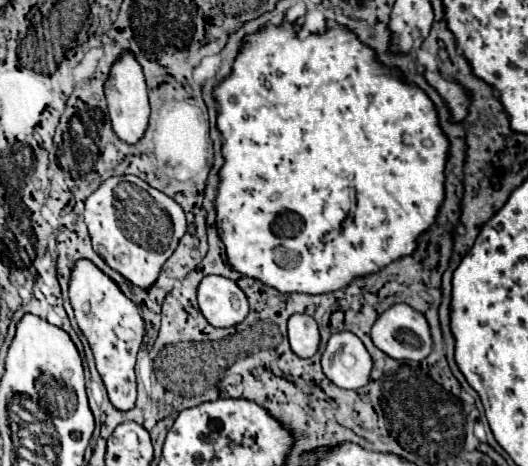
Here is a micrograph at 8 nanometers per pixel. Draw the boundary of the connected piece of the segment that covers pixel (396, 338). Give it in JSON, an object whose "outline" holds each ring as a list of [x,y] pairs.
{"outline":[[[408,304],[388,308],[372,326],[372,340],[396,360],[424,360],[434,348],[426,318]]]}

